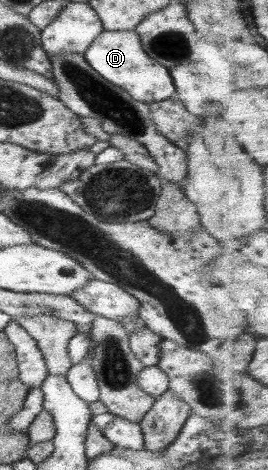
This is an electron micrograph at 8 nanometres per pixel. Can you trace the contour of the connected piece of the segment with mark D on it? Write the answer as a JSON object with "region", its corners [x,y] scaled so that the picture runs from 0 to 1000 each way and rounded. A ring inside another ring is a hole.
{"region":[[[388,64],[310,115],[328,138],[366,160],[451,185],[515,215],[563,221],[567,217],[619,213],[657,198],[631,147],[545,117],[522,77],[500,64]]]}

